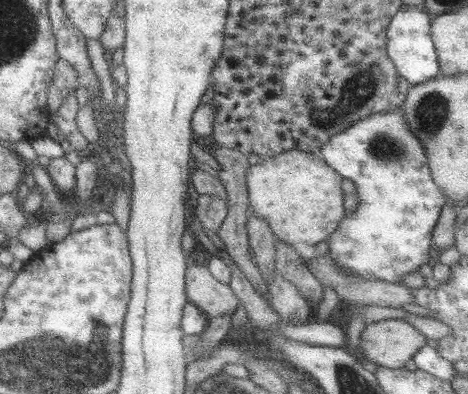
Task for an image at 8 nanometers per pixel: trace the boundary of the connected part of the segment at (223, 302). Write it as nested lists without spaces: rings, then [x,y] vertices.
[[[191,262],[188,271],[188,294],[211,319],[234,315],[242,304],[231,284],[215,277],[210,265]]]

